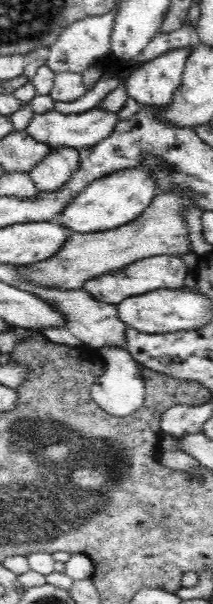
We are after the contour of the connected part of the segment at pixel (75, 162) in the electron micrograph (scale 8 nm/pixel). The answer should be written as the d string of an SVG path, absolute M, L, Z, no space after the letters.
M61 146L54 148L50 155L31 171L32 181L40 191L58 191L80 167L79 150Z

